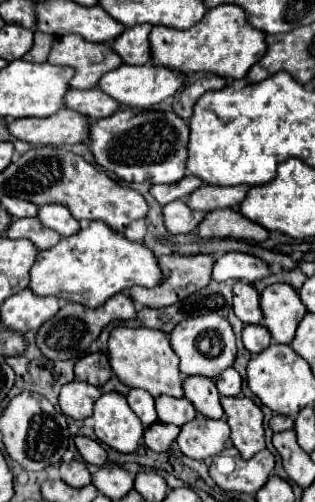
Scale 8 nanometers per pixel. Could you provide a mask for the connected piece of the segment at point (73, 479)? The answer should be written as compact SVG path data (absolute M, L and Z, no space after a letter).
M71 460L71 462L63 462L61 464L61 480L67 482L69 486L87 486L91 482L91 474L87 470L87 464L85 462L79 462L79 460Z

